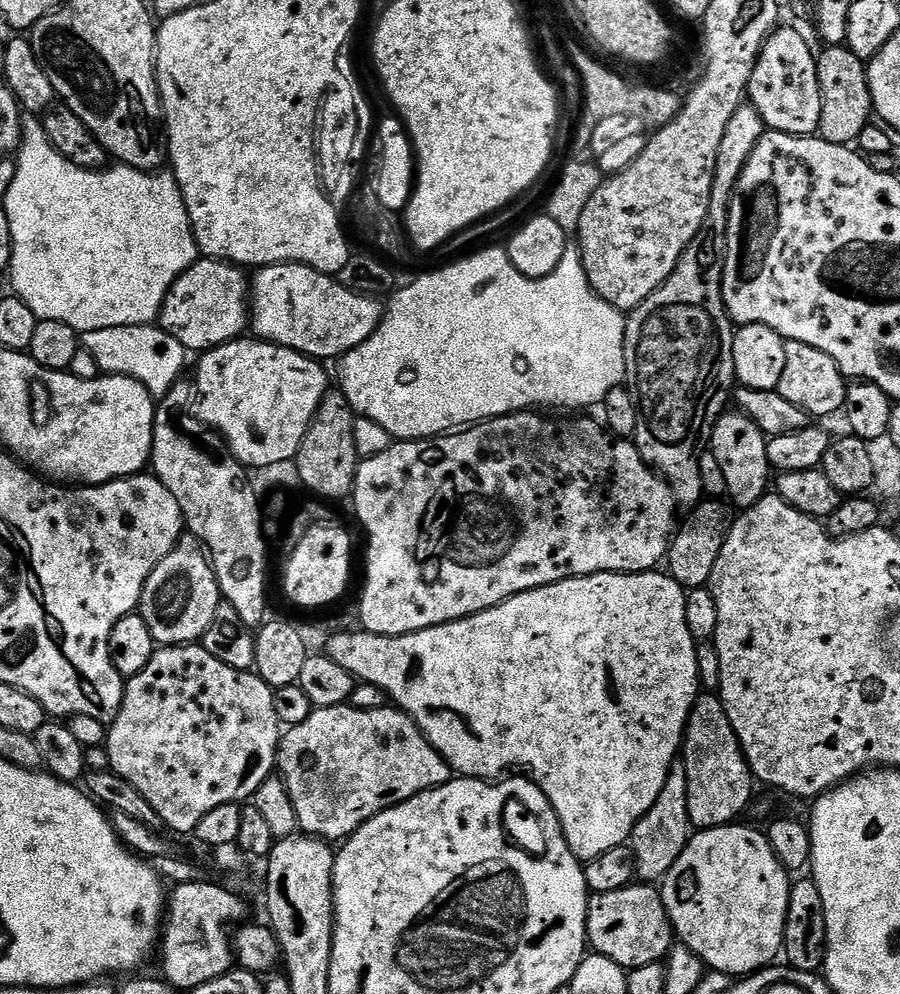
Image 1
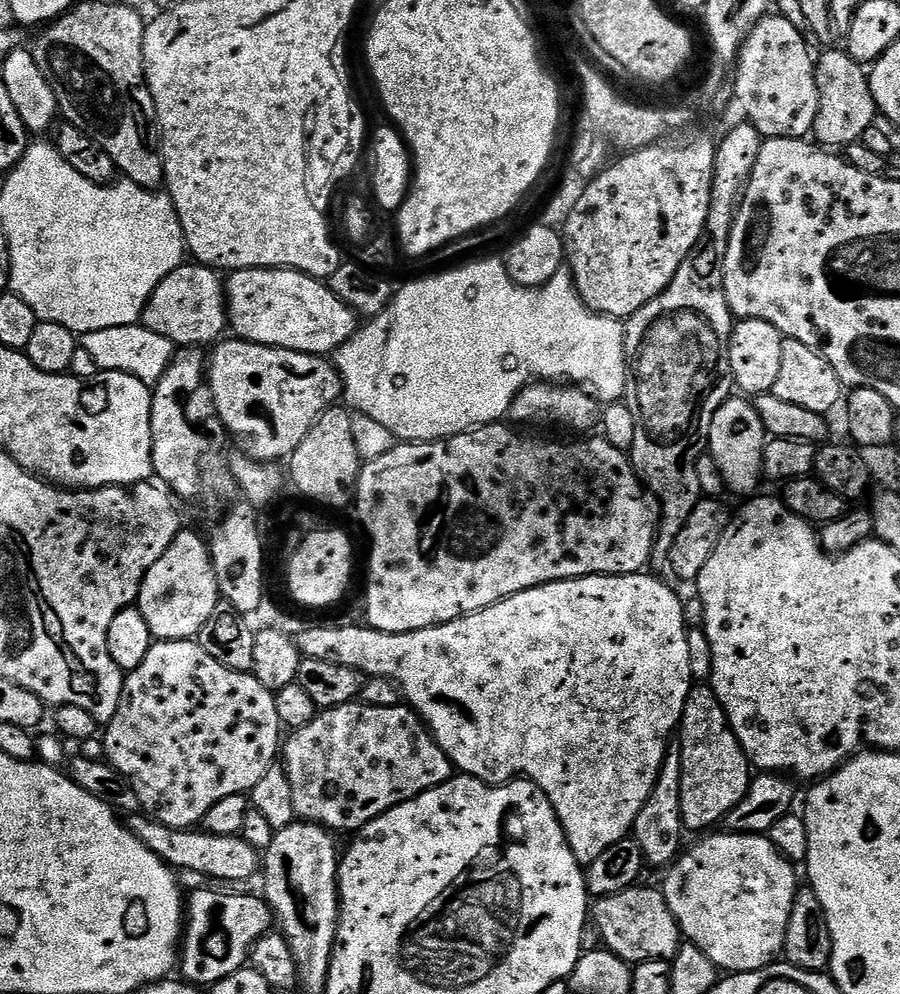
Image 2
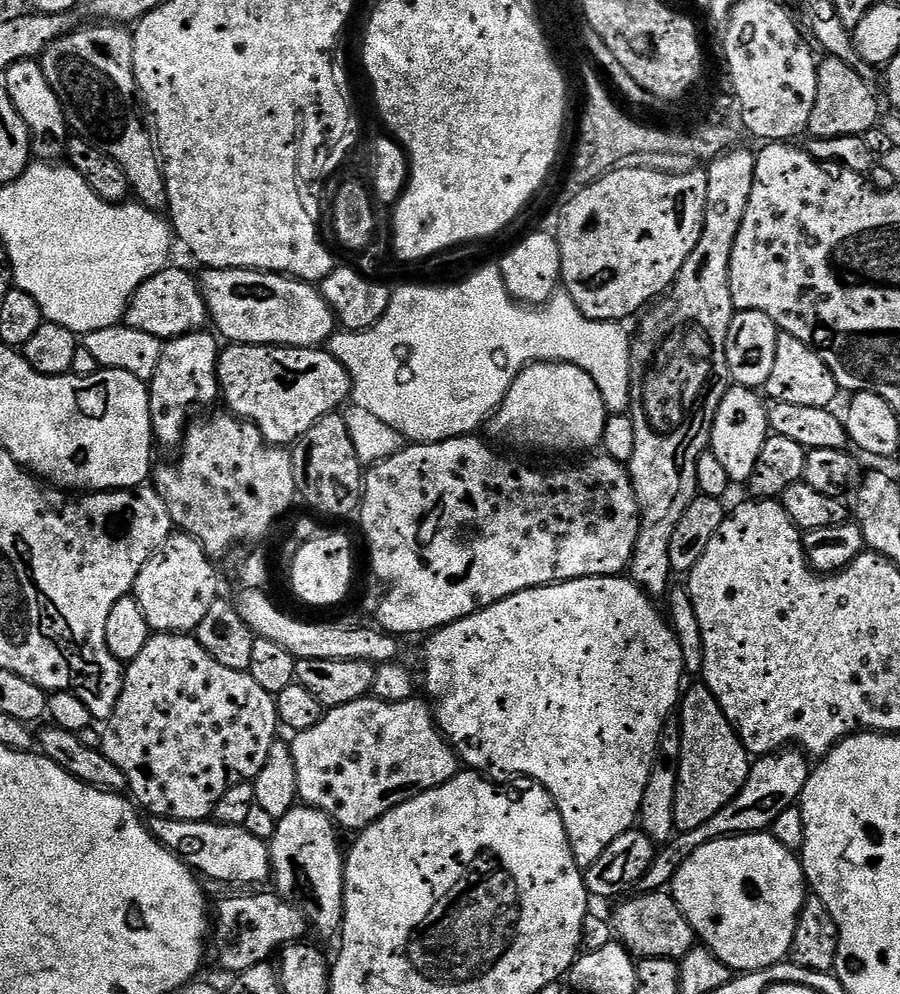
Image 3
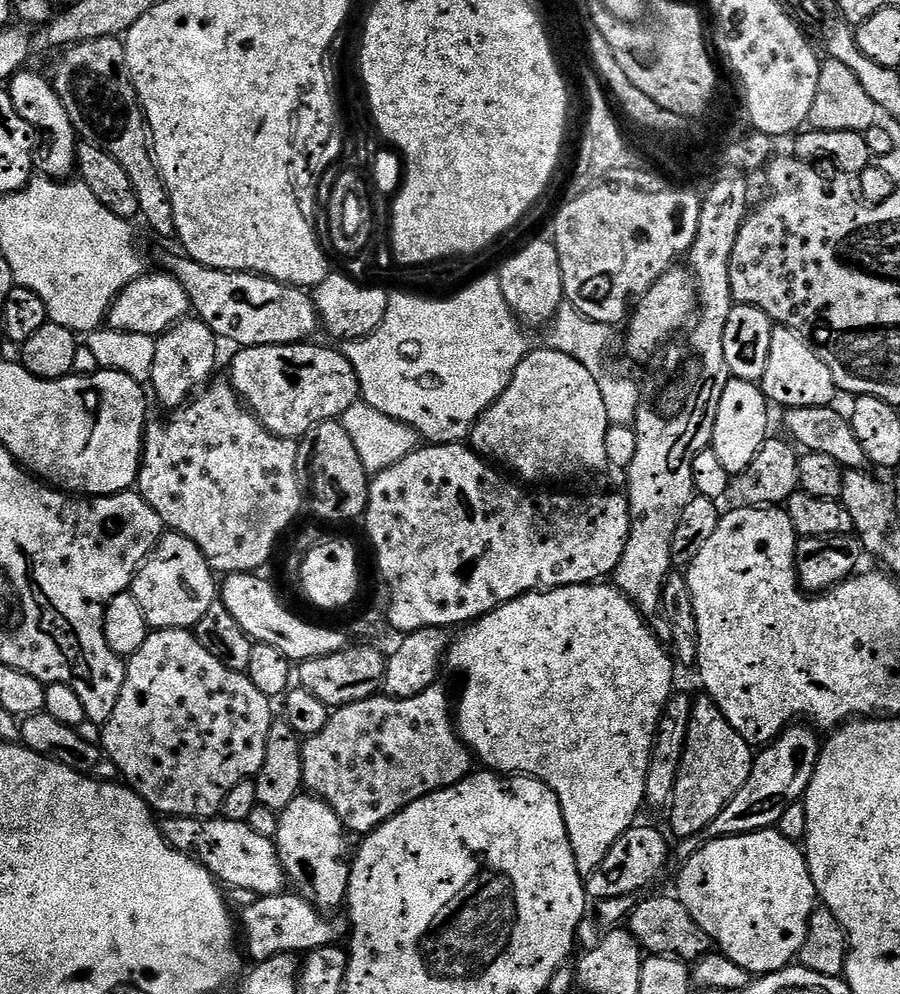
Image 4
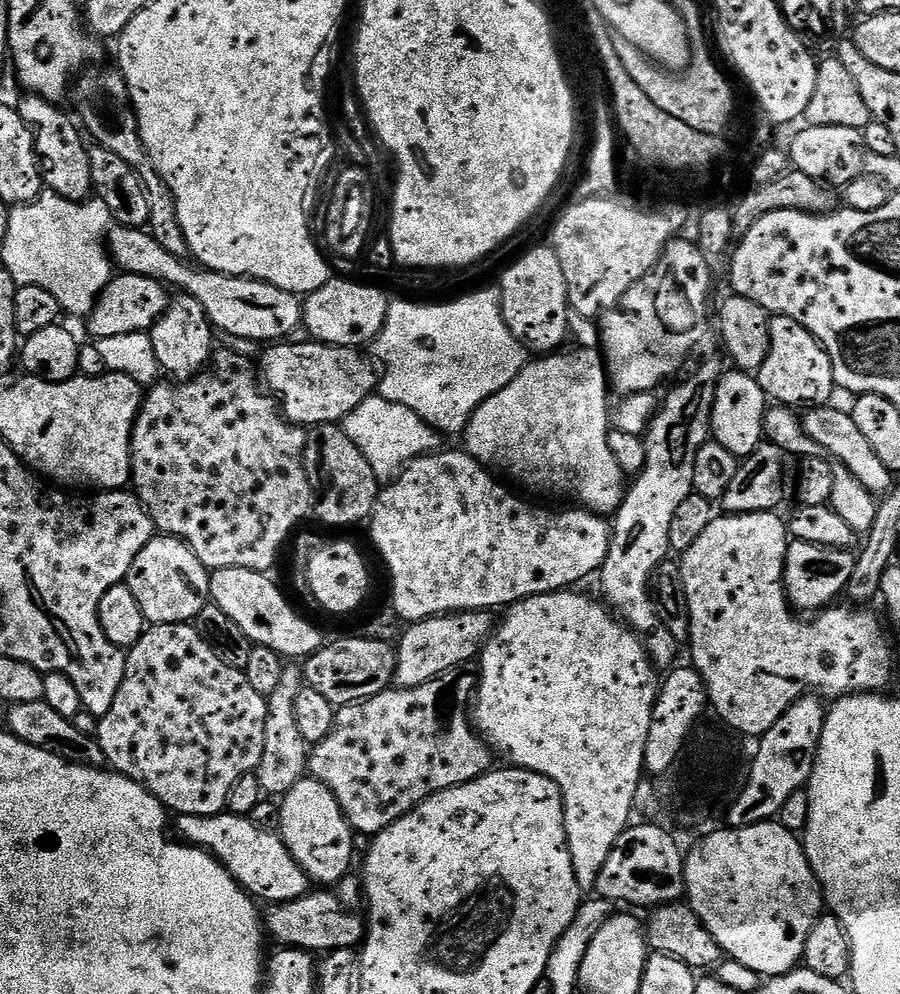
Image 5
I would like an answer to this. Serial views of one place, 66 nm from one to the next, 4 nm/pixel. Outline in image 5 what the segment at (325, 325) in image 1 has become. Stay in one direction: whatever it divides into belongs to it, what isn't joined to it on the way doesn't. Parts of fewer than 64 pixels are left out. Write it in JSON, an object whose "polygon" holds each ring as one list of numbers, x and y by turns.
{"polygon":[[109,227,106,247,109,257,121,273,149,276,165,286,173,284,185,296,198,298,213,329,217,333,225,332,225,337,280,342,291,337,288,335,295,328,301,327,302,300,296,293,278,290,278,286,270,286,246,276,227,276,195,263,187,264,187,259,162,250,162,246,154,242,151,232,144,228]]}

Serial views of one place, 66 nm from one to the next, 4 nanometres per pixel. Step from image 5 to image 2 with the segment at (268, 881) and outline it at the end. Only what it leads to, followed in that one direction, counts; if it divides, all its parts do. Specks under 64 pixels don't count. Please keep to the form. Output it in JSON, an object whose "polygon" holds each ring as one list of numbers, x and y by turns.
{"polygon":[[132,814,127,817,128,828,144,846,173,870,185,868,200,876,213,876,216,880,248,880,262,868,262,856,250,842,238,836,215,836,203,830,171,828,154,820,147,814]]}

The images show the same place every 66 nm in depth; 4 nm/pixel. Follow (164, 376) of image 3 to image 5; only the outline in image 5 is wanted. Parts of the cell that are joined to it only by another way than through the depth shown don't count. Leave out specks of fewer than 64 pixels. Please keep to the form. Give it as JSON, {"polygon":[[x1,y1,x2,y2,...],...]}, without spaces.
{"polygon":[[183,294,173,295,159,322,150,330,150,335,154,346,154,358,161,373,176,382,191,380,193,376,203,371,214,354,214,347,212,348,214,329,206,318,206,310,202,310,198,298,190,298]]}

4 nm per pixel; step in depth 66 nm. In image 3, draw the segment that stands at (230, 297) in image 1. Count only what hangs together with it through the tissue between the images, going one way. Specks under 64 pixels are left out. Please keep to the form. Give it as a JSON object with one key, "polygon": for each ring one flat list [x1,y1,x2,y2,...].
{"polygon":[[163,268,161,272,154,274,154,278,138,286,134,298,130,298,128,308,124,311,123,323,134,330,142,330,142,334,154,334,154,338,161,342,201,331,209,323,209,319,199,279,195,275,191,276,184,268]]}

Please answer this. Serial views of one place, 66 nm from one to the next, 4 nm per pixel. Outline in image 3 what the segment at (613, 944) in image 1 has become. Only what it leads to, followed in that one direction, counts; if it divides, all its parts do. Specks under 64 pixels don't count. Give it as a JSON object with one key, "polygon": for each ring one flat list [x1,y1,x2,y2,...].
{"polygon":[[661,890,657,892,636,894,633,895,633,897,634,897,633,900,625,899,623,902,620,902,620,903,625,902,625,904,618,905,616,908,616,913,614,913,612,916,612,928,614,931,616,931,615,939,619,941,619,943,623,944,624,947,627,948,628,951,632,953,633,957,643,958,646,960,649,960,650,958,666,958,667,960,674,960,679,962,679,960,683,958,685,954,687,954,688,951,690,951,690,949,693,948,693,946,697,943,697,939,696,933,693,932,692,927,690,926,690,922,686,918,686,914,682,914,682,910,678,906,678,902,672,896,671,891]]}

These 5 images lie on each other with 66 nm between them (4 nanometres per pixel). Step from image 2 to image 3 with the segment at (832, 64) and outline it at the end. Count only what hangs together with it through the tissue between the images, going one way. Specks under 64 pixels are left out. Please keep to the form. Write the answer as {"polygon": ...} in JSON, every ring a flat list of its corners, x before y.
{"polygon":[[824,56,817,63,818,94,814,98,814,111,810,114,806,132,809,137,836,139,843,136,861,136,877,127,880,104,872,93,872,84,864,80,846,62,833,56]]}

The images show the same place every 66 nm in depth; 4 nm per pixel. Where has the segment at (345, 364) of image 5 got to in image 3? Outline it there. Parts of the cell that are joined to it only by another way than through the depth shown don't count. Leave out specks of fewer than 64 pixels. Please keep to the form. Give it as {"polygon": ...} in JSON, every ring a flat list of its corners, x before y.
{"polygon":[[229,343,220,354,220,391,222,400,229,404,227,407,241,420,256,424,269,444,292,446,306,434,306,430,310,430,310,426,314,426,314,422,333,415,351,397,352,380,342,362,338,362,338,358,334,358,323,347,282,348]]}

